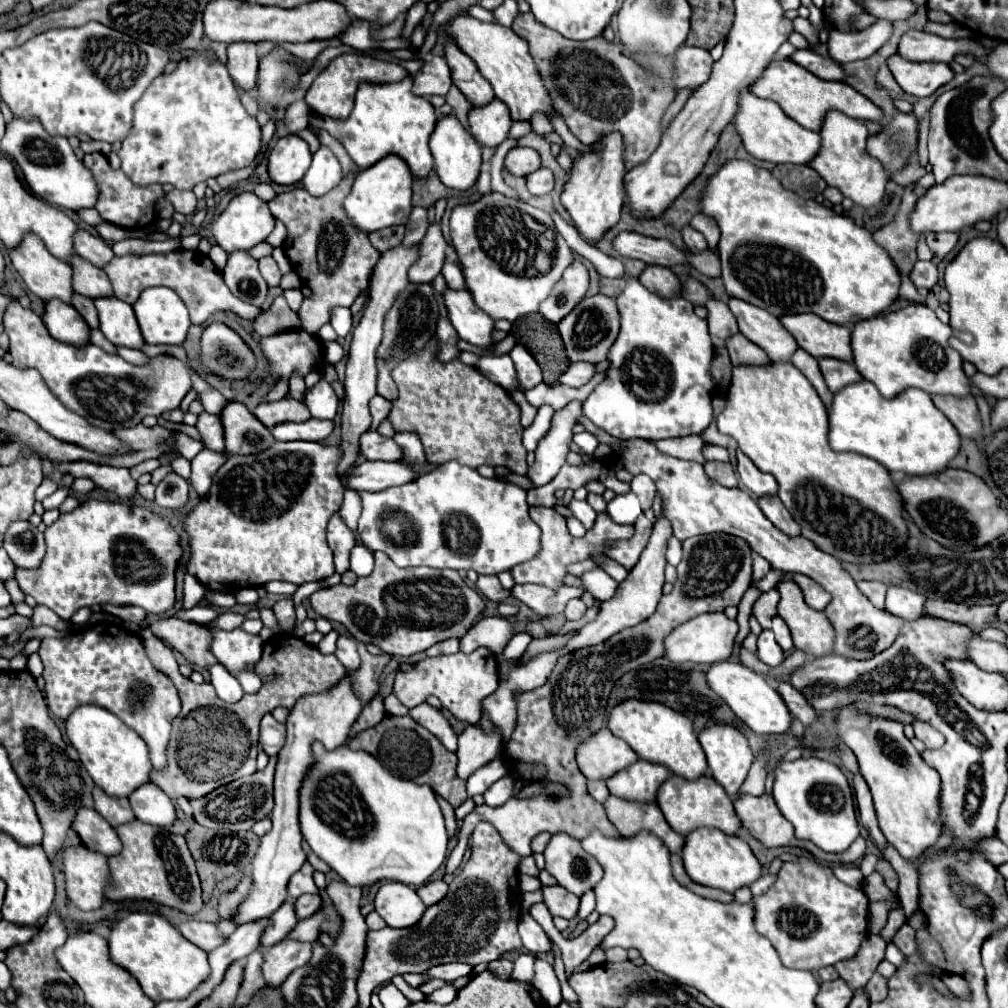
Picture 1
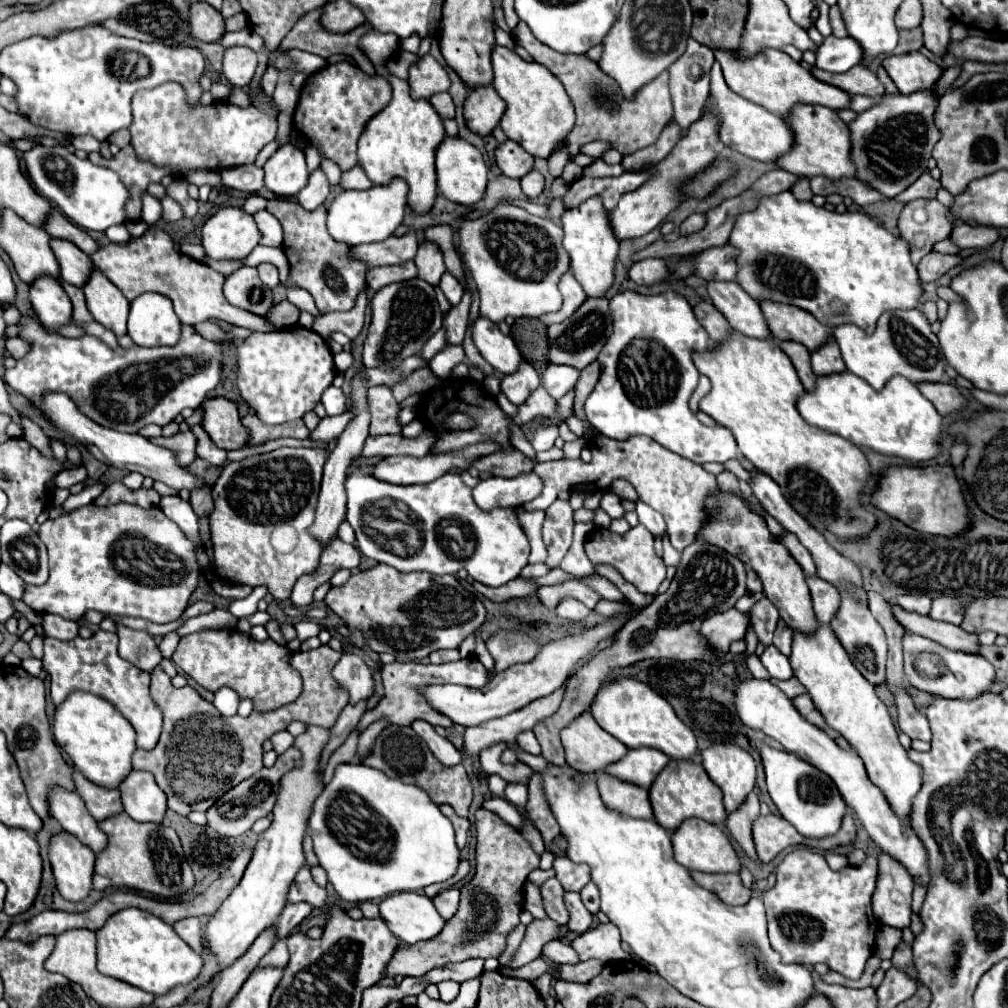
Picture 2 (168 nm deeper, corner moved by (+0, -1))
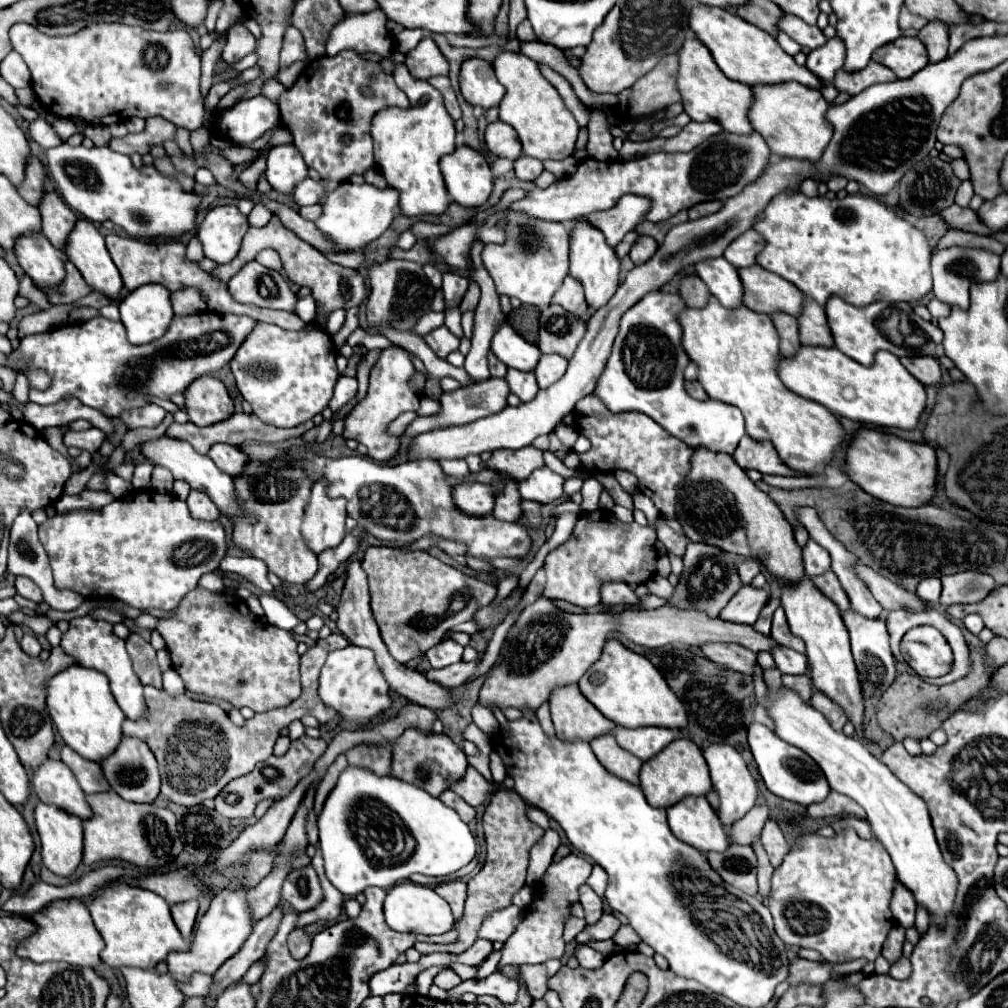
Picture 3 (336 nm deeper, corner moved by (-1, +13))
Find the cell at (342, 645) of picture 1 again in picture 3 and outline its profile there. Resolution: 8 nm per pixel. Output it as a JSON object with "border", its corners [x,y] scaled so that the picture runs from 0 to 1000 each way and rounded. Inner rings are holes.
{"border":[[[344,640],[342,644],[332,644],[326,648],[316,672],[316,689],[322,699],[334,705],[334,709],[352,717],[364,717],[388,699],[386,680],[372,660],[370,646],[354,640]]]}

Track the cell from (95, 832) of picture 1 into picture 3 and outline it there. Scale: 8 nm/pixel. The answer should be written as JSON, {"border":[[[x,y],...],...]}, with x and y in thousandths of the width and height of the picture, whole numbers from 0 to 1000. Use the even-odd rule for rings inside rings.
{"border":[[[47,753],[45,759],[33,767],[31,779],[43,797],[72,807],[82,814],[90,813],[90,801],[84,793],[84,787],[80,787],[72,765],[63,759],[63,755]]]}

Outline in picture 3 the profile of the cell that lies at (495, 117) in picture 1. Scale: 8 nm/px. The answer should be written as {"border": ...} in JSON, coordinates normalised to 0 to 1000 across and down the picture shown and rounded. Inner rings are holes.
{"border":[[[463,59],[459,63],[455,84],[461,100],[477,108],[493,106],[501,94],[501,88],[493,80],[487,63],[479,59]]]}

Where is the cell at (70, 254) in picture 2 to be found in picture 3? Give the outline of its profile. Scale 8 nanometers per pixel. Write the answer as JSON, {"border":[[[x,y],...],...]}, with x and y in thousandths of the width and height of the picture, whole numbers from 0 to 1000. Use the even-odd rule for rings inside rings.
{"border":[[[53,189],[49,191],[49,199],[41,203],[41,217],[43,217],[43,233],[61,249],[64,249],[66,235],[76,221],[76,213],[68,207],[61,195]]]}

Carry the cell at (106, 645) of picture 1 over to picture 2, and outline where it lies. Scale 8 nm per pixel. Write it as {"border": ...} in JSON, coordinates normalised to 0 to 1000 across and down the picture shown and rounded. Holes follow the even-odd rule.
{"border":[[[95,626],[89,634],[73,632],[69,636],[46,632],[42,660],[52,676],[50,689],[54,699],[60,699],[63,691],[75,684],[99,689],[129,715],[135,725],[135,741],[153,743],[161,725],[161,707],[149,693],[149,670],[117,650],[117,632],[113,628]]]}

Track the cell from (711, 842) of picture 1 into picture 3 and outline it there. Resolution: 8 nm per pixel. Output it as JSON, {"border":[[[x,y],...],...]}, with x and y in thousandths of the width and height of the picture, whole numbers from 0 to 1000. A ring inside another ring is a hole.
{"border":[[[699,791],[676,793],[676,797],[662,803],[662,813],[670,830],[695,846],[719,844],[723,840],[713,809]]]}

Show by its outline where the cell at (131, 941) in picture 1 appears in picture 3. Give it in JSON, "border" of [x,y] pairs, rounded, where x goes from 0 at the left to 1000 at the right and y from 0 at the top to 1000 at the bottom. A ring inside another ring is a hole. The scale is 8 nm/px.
{"border":[[[112,878],[100,890],[88,898],[92,916],[104,934],[100,951],[112,959],[136,959],[154,961],[158,953],[164,953],[170,943],[188,943],[189,934],[182,932],[162,890],[150,884],[142,884],[128,878]]]}

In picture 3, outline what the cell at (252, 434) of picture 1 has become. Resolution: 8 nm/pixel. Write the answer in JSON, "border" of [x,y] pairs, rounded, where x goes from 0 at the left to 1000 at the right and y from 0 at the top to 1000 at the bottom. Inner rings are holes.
{"border":[[[209,372],[197,374],[184,388],[184,406],[188,418],[199,424],[219,420],[233,410],[231,396],[227,394],[225,384],[221,382],[221,378]]]}

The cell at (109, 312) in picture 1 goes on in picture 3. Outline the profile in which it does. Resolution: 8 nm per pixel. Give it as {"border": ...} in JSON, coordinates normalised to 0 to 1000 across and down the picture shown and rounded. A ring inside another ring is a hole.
{"border":[[[78,217],[68,233],[68,259],[80,269],[94,291],[120,301],[122,277],[108,255],[102,233],[86,217]]]}

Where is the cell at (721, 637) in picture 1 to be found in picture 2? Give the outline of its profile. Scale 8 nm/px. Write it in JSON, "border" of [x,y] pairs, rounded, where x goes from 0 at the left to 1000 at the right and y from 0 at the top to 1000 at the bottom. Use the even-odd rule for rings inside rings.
{"border":[[[724,604],[724,606],[702,612],[696,618],[694,630],[702,634],[710,650],[720,650],[724,638],[738,634],[742,622],[744,622],[744,610],[732,604]]]}

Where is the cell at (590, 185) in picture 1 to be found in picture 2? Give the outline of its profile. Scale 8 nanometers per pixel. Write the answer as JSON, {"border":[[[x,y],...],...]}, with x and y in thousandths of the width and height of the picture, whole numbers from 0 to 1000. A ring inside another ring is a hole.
{"border":[[[583,197],[575,205],[560,209],[558,227],[560,227],[560,247],[565,253],[565,271],[573,277],[583,295],[599,295],[603,285],[609,281],[613,241],[607,231],[603,209],[599,207],[597,197]]]}

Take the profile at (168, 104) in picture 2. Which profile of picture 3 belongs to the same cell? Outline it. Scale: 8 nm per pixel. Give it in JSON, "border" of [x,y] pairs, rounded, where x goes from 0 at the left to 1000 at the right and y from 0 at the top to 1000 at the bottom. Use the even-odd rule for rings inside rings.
{"border":[[[255,94],[249,98],[239,98],[227,108],[213,110],[211,130],[217,132],[217,136],[227,136],[229,142],[249,144],[265,128],[269,128],[275,118],[275,104],[265,96]]]}

